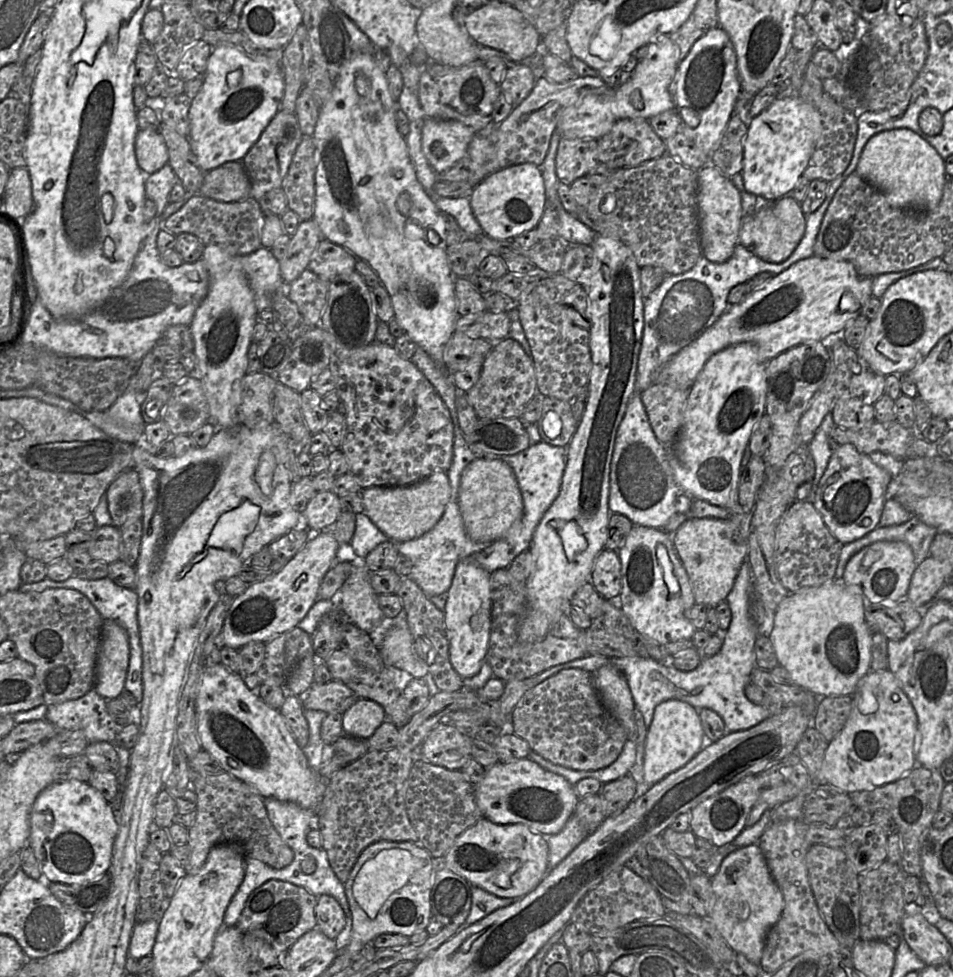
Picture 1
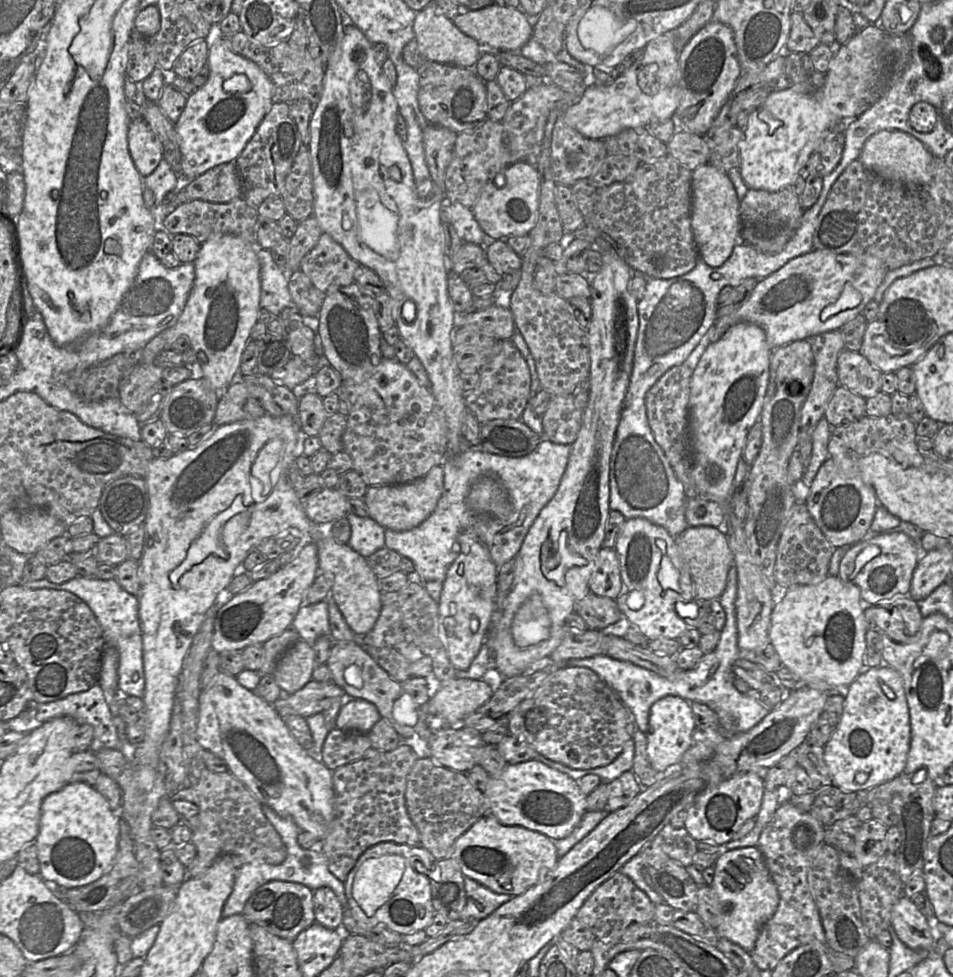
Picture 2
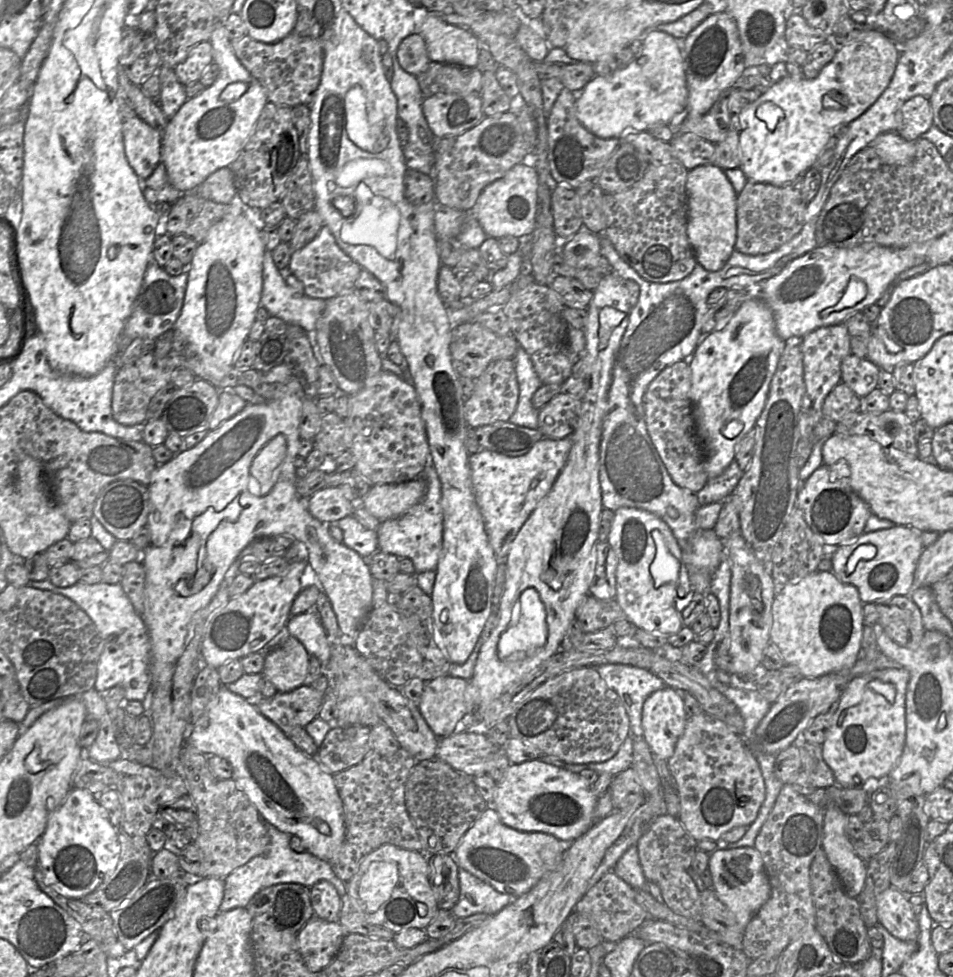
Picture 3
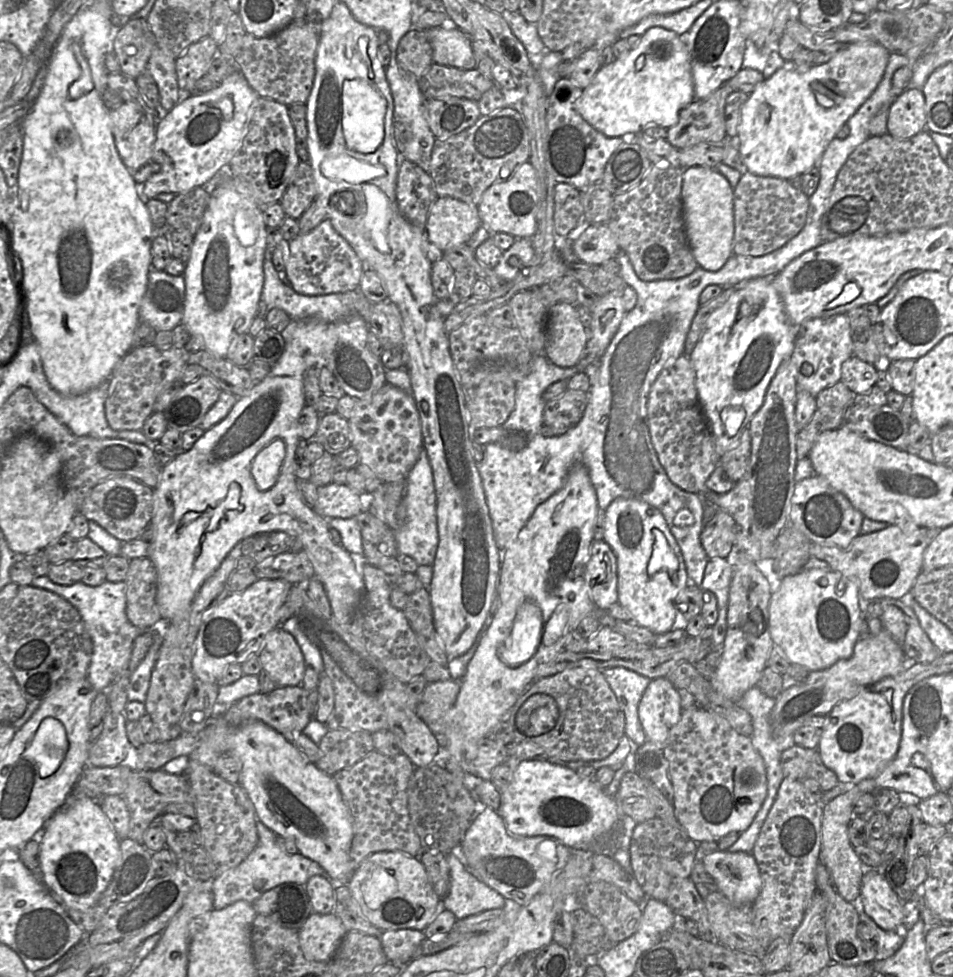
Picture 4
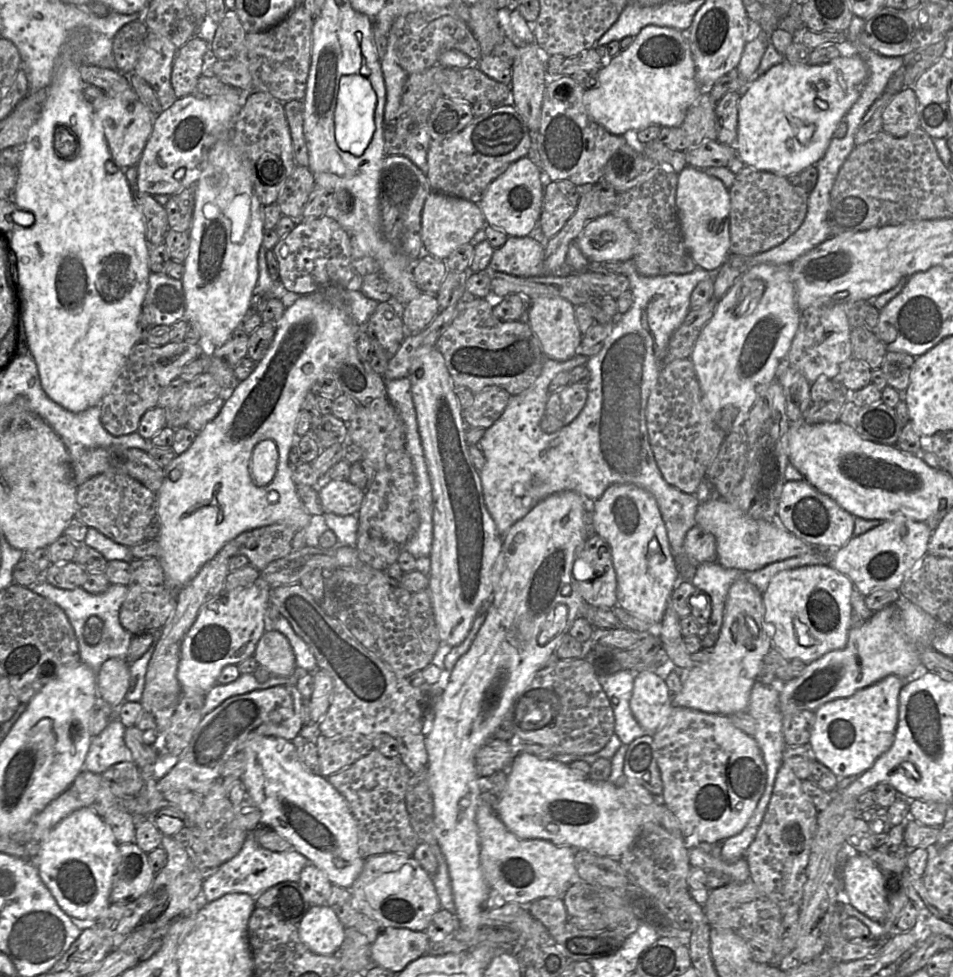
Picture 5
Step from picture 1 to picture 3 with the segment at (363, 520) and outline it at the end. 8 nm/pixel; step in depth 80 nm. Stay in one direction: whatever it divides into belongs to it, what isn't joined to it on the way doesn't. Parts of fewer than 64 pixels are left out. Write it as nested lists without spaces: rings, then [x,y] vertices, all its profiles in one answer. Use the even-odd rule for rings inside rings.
[[[352,515],[332,524],[342,529],[343,544],[356,551],[364,559],[369,559],[379,550],[377,531],[365,528]]]

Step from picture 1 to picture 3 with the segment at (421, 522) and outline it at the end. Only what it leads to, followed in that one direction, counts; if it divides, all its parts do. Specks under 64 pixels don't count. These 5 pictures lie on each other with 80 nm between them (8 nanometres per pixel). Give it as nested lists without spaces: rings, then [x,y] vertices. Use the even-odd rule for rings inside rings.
[[[422,477],[396,484],[376,484],[362,499],[362,505],[382,522],[406,513],[424,497],[426,490]]]

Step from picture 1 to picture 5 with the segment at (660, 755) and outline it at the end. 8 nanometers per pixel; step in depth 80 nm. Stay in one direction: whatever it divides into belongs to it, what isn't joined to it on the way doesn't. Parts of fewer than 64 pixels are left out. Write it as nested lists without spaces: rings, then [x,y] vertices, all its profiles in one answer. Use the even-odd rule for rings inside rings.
[[[653,671],[635,673],[630,708],[647,733],[653,734],[666,724],[674,707],[672,697],[666,681]]]

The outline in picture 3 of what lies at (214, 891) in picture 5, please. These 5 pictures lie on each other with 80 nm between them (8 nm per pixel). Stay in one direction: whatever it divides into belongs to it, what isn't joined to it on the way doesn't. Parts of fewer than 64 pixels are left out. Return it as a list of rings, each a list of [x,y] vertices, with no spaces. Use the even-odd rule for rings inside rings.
[[[260,813],[259,820],[270,836],[268,850],[265,854],[252,858],[223,879],[224,897],[219,912],[227,912],[238,907],[246,908],[253,896],[260,890],[277,884],[297,883],[310,888],[317,882],[326,880],[336,888],[340,897],[347,893],[346,883],[336,876],[329,862],[309,852],[297,853],[293,851],[290,847],[290,839],[293,835],[280,831]]]

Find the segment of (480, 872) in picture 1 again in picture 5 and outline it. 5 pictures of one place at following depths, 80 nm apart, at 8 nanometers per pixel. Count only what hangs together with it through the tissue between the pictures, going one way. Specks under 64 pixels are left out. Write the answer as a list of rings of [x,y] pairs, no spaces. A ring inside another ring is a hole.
[[[486,805],[478,806],[476,823],[484,876],[493,894],[500,895],[502,902],[528,905],[540,898],[561,898],[576,879],[574,848],[544,839],[520,839]]]

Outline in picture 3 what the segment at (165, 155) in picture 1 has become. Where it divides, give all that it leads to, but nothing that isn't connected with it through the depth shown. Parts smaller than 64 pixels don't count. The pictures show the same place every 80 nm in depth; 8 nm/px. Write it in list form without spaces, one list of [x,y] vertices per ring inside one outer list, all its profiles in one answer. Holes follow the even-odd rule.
[[[135,114],[123,119],[122,136],[125,155],[129,165],[140,179],[146,179],[161,161],[162,134]]]

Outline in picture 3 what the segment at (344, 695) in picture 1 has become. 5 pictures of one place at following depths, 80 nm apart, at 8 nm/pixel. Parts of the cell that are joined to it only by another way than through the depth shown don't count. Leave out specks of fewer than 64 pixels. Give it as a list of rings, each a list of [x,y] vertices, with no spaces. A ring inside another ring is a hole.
[[[302,685],[290,692],[277,692],[271,698],[257,698],[257,709],[286,735],[295,727],[306,727],[318,717],[324,693],[311,685]]]

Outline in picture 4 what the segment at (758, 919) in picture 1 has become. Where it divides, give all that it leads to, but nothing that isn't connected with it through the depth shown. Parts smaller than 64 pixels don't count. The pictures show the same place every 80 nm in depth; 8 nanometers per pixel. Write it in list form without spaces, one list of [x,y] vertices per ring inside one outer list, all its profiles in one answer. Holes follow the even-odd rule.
[[[713,851],[701,858],[707,873],[717,883],[718,891],[734,905],[753,904],[762,889],[762,879],[754,856],[748,852]]]

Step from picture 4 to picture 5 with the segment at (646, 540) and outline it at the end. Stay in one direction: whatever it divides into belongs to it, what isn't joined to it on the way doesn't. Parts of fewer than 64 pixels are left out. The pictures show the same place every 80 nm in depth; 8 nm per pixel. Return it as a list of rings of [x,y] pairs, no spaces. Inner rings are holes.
[[[613,484],[594,502],[592,519],[596,534],[611,548],[617,577],[617,605],[648,623],[659,625],[679,572],[654,496],[633,484]]]

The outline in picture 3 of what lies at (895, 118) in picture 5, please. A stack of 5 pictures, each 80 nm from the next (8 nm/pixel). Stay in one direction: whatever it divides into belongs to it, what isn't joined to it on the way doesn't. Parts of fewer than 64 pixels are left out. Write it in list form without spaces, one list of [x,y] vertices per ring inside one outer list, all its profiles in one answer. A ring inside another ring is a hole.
[[[915,96],[901,107],[901,129],[897,132],[908,141],[917,140],[933,125],[933,113],[929,100],[924,96]]]

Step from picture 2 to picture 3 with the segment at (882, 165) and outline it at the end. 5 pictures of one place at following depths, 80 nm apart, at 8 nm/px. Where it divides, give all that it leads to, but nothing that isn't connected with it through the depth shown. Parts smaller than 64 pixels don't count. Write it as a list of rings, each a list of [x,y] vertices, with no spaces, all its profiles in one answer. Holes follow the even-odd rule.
[[[897,132],[879,134],[869,146],[883,163],[891,166],[907,165],[916,154],[914,141],[905,140]]]

